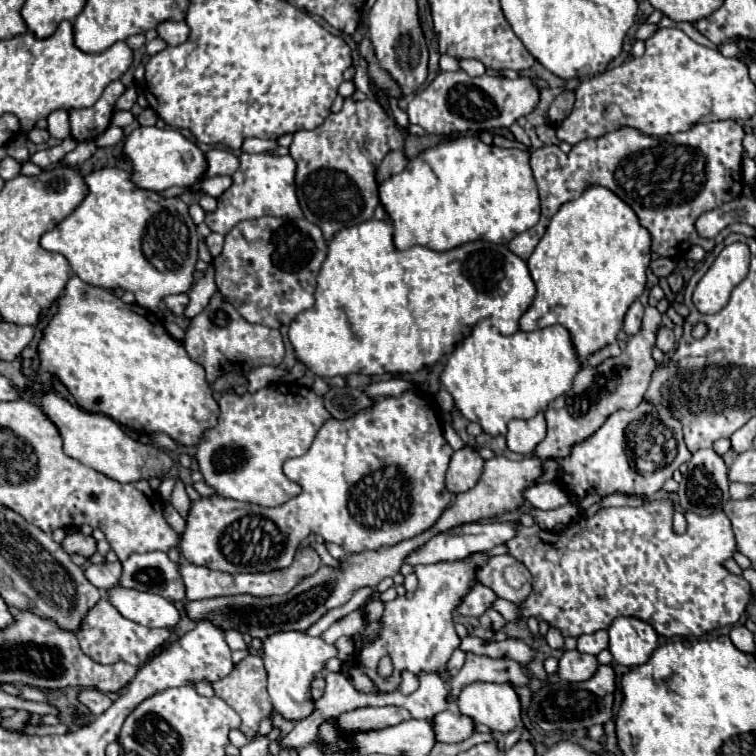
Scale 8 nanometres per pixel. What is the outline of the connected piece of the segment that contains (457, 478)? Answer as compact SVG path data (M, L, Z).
M471 448L457 450L451 456L451 464L447 470L447 478L445 478L447 490L451 494L467 492L469 488L473 488L477 484L481 470L483 470L483 460L477 452L473 452Z

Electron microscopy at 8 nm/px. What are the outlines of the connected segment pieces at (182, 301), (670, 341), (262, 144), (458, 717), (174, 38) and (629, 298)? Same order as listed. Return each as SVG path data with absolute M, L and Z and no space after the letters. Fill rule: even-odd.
M175 294L175 296L167 296L165 298L165 304L167 304L167 308L173 312L173 314L183 314L185 312L185 308L187 308L187 304L189 304L189 296L187 294Z
M661 326L657 330L657 348L661 348L663 352L669 352L669 350L675 348L675 336L673 336L673 330L671 328Z
M247 138L245 142L243 142L243 152L249 152L249 154L253 154L253 152L271 152L271 150L275 150L277 148L277 142L275 140L263 140L263 138Z
M453 708L433 716L433 724L437 742L463 742L475 732L475 722Z
M161 22L157 26L159 38L163 38L169 46L183 44L189 36L189 26L185 22Z
M593 186L585 190L577 200L571 200L559 208L559 212L551 218L537 248L533 250L531 258L527 260L533 282L537 286L537 294L527 312L521 316L519 328L523 332L533 332L551 324L561 324L569 330L577 356L581 360L589 358L591 354L617 340L627 308L645 290L649 260L651 236L639 224L635 212L603 186Z

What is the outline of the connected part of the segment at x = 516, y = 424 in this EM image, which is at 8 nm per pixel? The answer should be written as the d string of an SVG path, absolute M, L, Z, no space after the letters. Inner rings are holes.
M539 412L529 420L511 420L507 432L507 446L513 452L529 454L545 438L545 414Z

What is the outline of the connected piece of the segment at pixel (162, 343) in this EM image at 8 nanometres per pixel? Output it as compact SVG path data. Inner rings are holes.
M71 276L63 294L57 300L57 312L51 316L43 330L43 338L37 346L39 368L33 380L51 386L51 374L71 392L77 404L87 412L97 412L113 418L121 426L147 434L169 434L181 446L197 446L203 432L215 426L219 418L219 406L213 400L213 390L205 382L205 370L193 362L183 344L173 340L161 320L153 312L137 312L135 306L125 304L111 290L85 284L77 276Z

